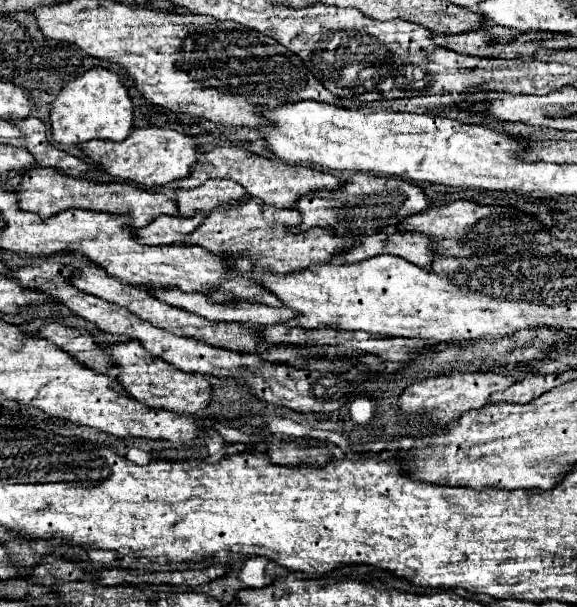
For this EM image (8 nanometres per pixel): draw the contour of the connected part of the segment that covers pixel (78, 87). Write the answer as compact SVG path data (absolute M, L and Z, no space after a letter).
M92 68L68 82L50 108L52 140L60 144L84 144L88 140L120 142L132 130L132 100L118 76L106 68Z

